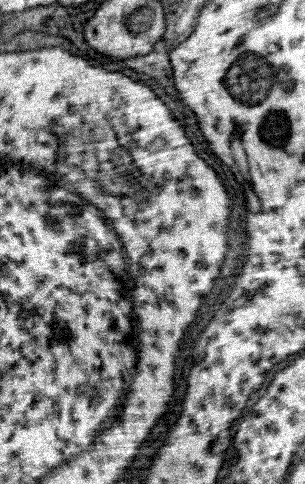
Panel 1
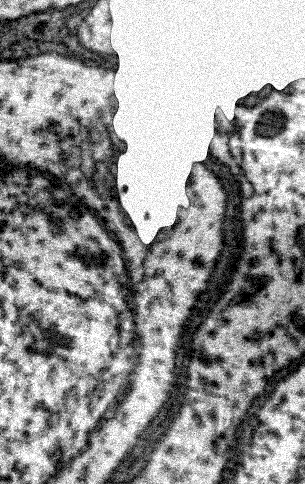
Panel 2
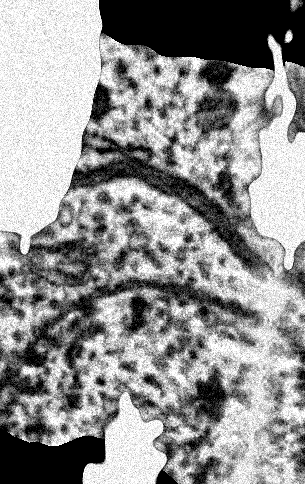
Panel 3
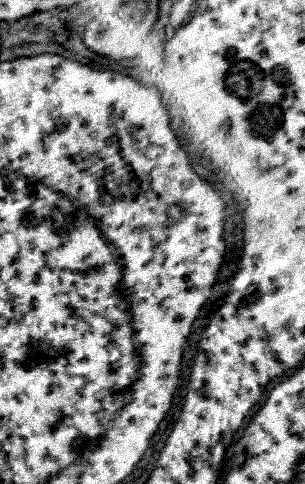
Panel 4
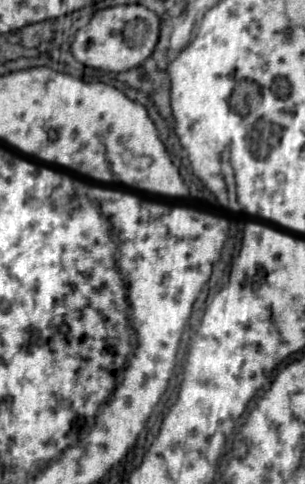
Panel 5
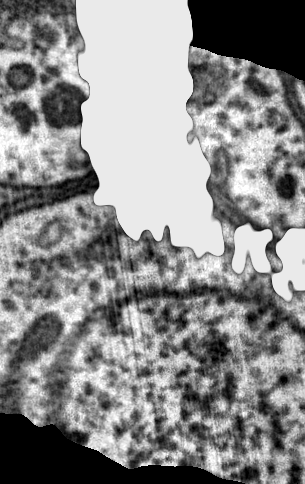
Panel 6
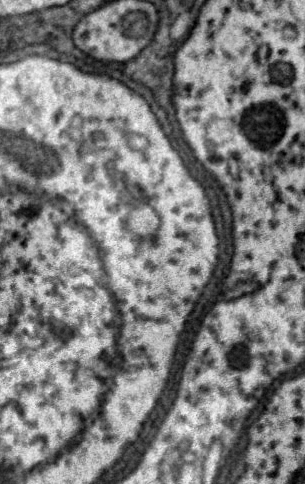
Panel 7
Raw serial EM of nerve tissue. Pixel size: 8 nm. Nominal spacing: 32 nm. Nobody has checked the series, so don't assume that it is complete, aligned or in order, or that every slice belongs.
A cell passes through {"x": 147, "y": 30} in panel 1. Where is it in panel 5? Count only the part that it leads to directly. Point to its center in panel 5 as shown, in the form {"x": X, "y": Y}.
{"x": 116, "y": 39}

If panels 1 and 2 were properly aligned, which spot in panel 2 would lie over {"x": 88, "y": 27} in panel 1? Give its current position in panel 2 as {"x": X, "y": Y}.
{"x": 84, "y": 27}

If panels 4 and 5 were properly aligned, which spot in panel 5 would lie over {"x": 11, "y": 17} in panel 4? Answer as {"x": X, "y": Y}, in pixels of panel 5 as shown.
{"x": 4, "y": 28}

